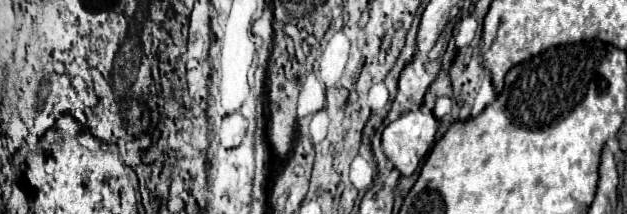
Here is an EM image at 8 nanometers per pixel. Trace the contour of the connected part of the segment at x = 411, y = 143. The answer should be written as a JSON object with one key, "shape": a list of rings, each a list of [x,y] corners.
{"shape":[[[421,107],[401,114],[381,134],[381,148],[387,160],[403,174],[411,176],[435,142],[439,122],[431,110]]]}

